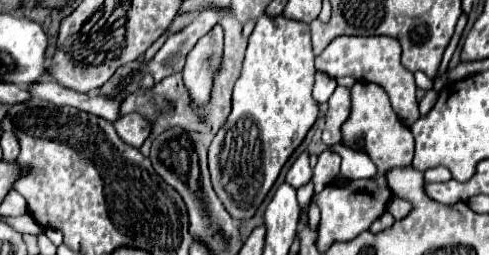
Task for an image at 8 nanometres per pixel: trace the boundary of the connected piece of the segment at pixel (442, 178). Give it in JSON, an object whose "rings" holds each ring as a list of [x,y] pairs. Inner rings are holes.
{"rings":[[[435,166],[425,172],[425,182],[447,182],[451,180],[451,172],[445,166]]]}

